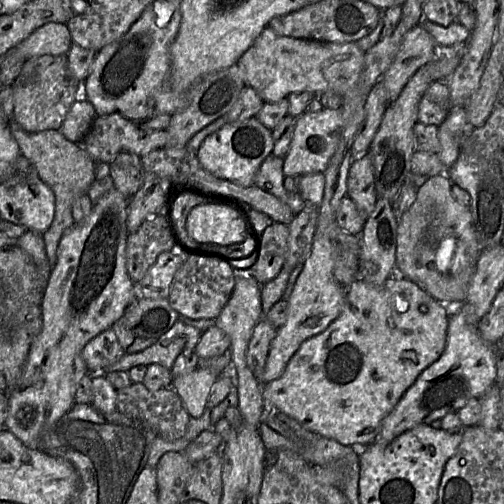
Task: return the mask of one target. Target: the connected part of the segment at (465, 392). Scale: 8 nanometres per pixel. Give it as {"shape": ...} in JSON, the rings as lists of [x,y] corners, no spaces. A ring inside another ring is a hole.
{"shape":[[[460,305],[448,307],[448,334],[444,352],[421,372],[394,409],[383,419],[375,442],[390,442],[417,425],[430,424],[450,412],[457,412],[469,399],[482,397],[496,383],[494,346],[481,338],[478,325],[466,322]]]}

